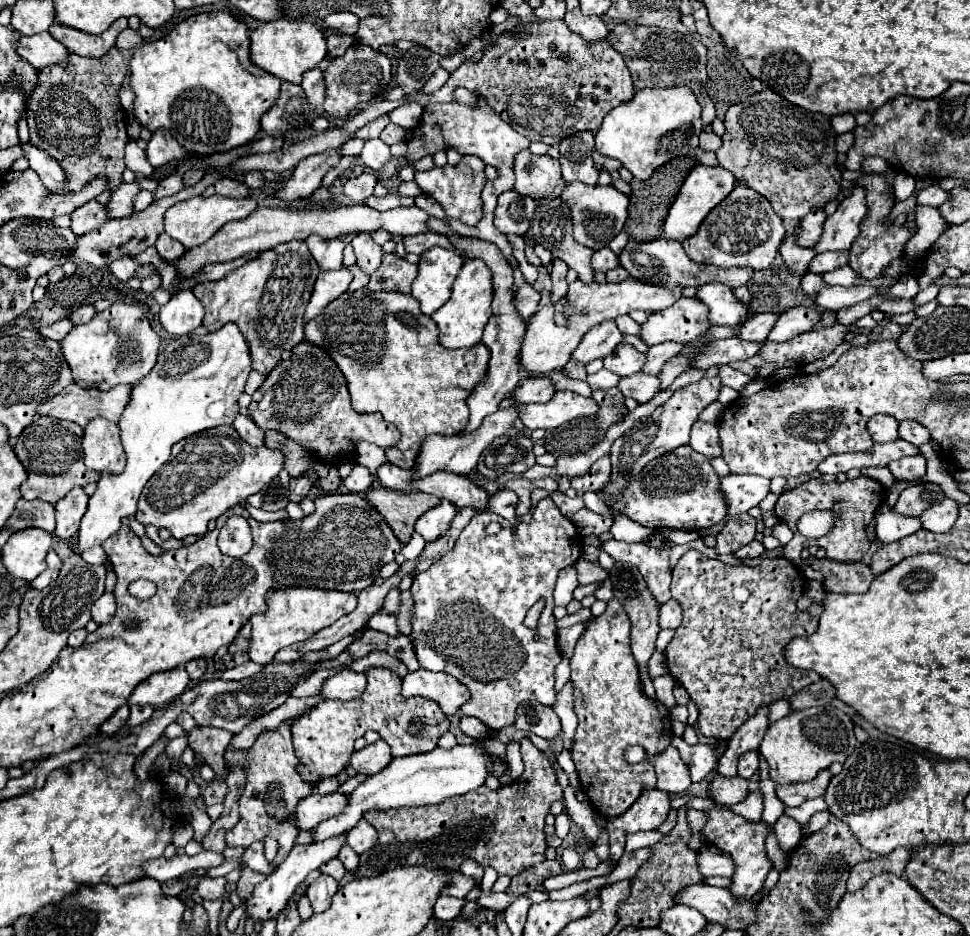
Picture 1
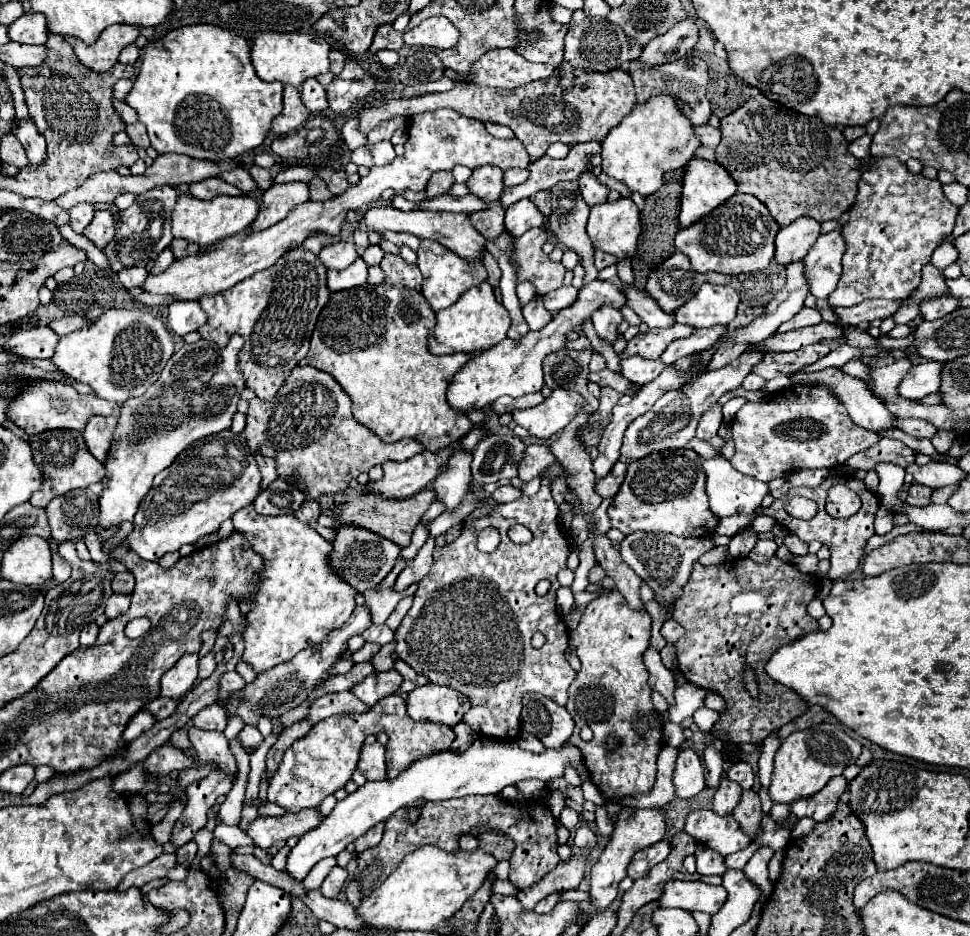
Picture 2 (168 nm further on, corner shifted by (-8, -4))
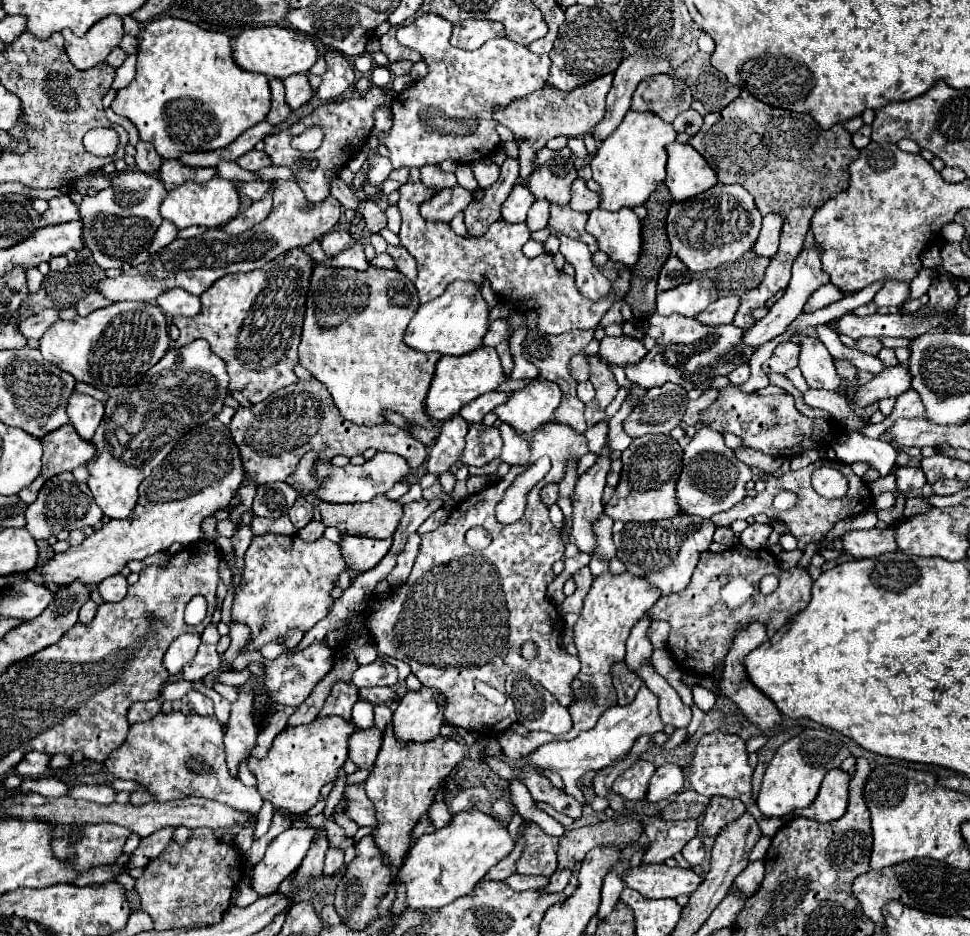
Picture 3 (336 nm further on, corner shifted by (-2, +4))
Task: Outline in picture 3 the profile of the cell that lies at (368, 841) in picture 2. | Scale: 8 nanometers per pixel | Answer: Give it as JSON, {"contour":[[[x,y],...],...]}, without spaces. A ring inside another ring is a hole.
{"contour":[[[351,785],[345,787],[347,799],[351,799],[351,807],[347,809],[347,815],[359,825],[359,827],[371,827],[375,829],[377,825],[377,817],[375,817],[375,807],[369,801],[369,797],[365,795],[363,785]]]}

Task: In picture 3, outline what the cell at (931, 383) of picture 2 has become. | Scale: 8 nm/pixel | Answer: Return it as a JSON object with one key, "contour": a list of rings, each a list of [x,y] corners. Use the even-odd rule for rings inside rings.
{"contour":[[[885,365],[881,373],[877,373],[867,385],[861,385],[855,393],[855,405],[871,405],[873,401],[885,397],[899,397],[911,389],[911,371],[907,365]]]}

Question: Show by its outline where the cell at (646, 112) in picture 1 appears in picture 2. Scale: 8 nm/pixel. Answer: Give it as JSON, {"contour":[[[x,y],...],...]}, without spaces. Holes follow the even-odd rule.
{"contour":[[[657,95],[643,105],[635,105],[635,109],[609,131],[603,141],[601,169],[609,177],[625,183],[631,193],[647,197],[663,185],[663,175],[667,171],[685,167],[699,145],[691,121],[679,111],[675,97]]]}

